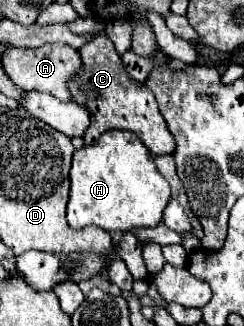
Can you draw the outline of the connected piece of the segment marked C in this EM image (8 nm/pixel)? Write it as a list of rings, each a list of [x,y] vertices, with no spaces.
[[[98,34],[78,52],[82,58],[82,68],[70,78],[68,92],[72,96],[72,102],[86,108],[94,118],[84,134],[86,144],[94,144],[104,132],[112,128],[122,128],[122,130],[132,130],[136,136],[140,136],[140,140],[152,154],[172,154],[174,138],[166,128],[166,120],[158,110],[154,94],[144,84],[138,84],[126,74],[122,60],[116,54],[108,36]]]

